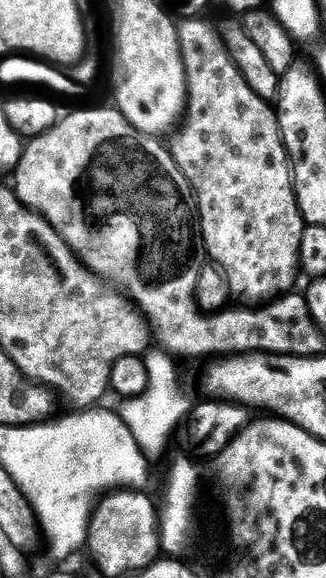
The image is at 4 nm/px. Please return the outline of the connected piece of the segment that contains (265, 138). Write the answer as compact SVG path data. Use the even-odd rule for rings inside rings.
M198 18L179 21L177 27L188 79L188 117L182 130L180 165L194 187L200 242L210 253L209 261L225 274L230 293L242 301L239 303L266 304L295 289L294 281L300 275L302 234L308 225L296 200L294 171L286 155L278 115L271 103L252 92L215 27L213 30Z

